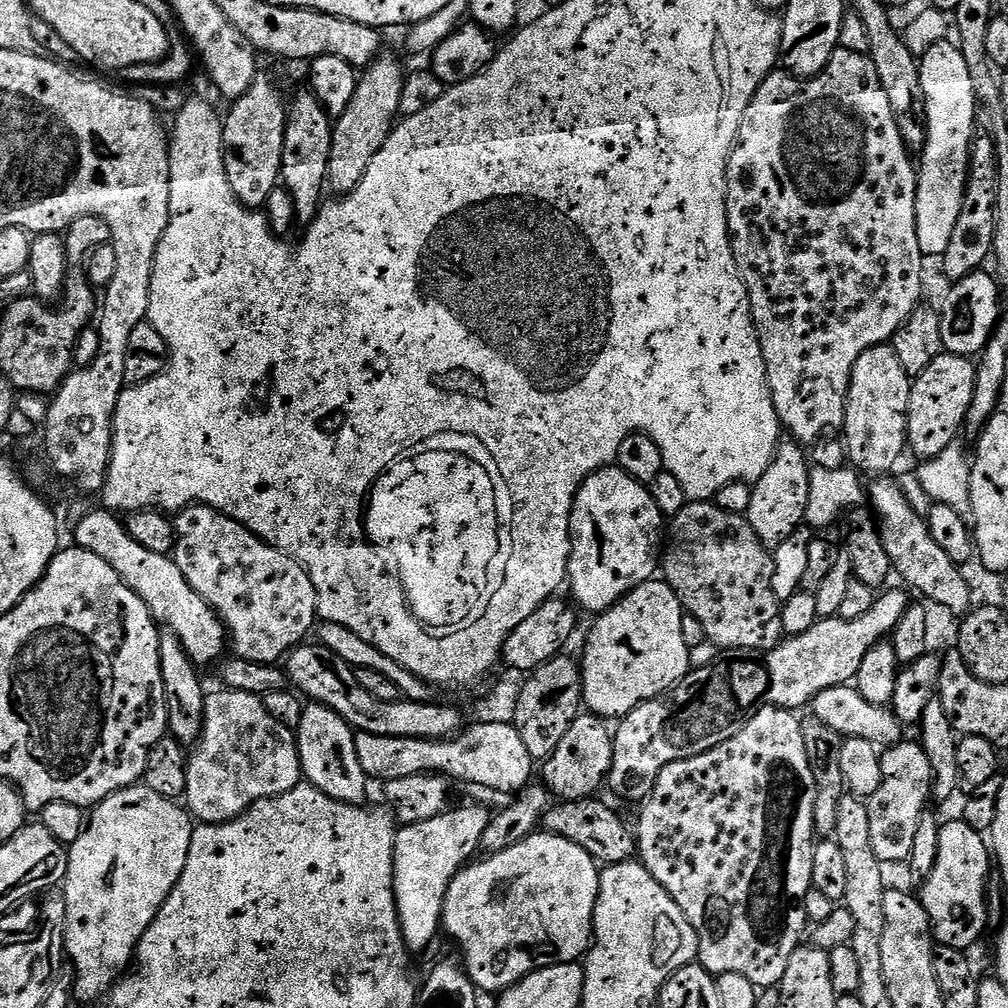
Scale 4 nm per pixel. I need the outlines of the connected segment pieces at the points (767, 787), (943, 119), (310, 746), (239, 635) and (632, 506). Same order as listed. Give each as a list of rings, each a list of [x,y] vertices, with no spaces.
[[[769,706],[760,709],[750,722],[730,742],[722,742],[722,746],[714,746],[714,750],[706,750],[706,754],[698,754],[694,758],[686,758],[678,762],[670,762],[657,776],[647,793],[648,801],[640,812],[640,821],[634,827],[634,839],[638,849],[640,863],[654,874],[654,882],[678,902],[678,910],[686,914],[690,926],[698,934],[698,963],[711,972],[714,977],[722,974],[742,974],[750,978],[757,989],[776,988],[786,974],[786,966],[790,966],[790,954],[801,947],[800,931],[809,927],[810,921],[804,909],[804,899],[812,882],[812,852],[816,836],[814,822],[815,796],[818,779],[811,770],[810,760],[806,754],[806,744],[802,740],[801,721],[794,718],[791,711],[785,708]]]
[[[948,38],[935,42],[930,50],[919,57],[918,63],[924,95],[924,119],[928,125],[924,151],[918,156],[916,178],[918,246],[925,258],[942,258],[946,254],[946,246],[950,246],[950,237],[954,235],[958,214],[962,214],[970,150],[978,132],[978,103],[974,81],[970,78],[969,67],[959,43]]]
[[[312,702],[305,707],[302,722],[294,731],[303,779],[338,802],[363,805],[367,801],[364,799],[368,796],[370,781],[358,758],[356,732],[352,725],[324,704]]]
[[[193,504],[185,508],[174,520],[176,526],[176,551],[174,559],[178,570],[182,570],[182,578],[194,590],[194,594],[202,594],[206,602],[224,622],[230,637],[230,648],[239,659],[259,664],[279,665],[288,653],[300,647],[309,639],[308,631],[318,624],[318,598],[314,590],[314,582],[310,582],[310,574],[304,565],[290,558],[282,550],[259,540],[246,526],[242,526],[232,516],[227,516],[208,508],[204,504]]]
[[[618,466],[599,468],[591,472],[582,482],[578,494],[574,498],[572,517],[572,553],[568,559],[567,583],[572,584],[571,599],[581,609],[599,614],[608,611],[618,603],[627,592],[633,592],[640,584],[653,579],[658,572],[658,561],[662,556],[660,535],[666,532],[666,517],[658,510],[651,491],[639,484],[630,474],[626,474]]]

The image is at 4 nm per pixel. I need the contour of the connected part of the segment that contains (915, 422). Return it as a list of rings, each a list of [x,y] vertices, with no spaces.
[[[941,354],[922,370],[920,376],[912,380],[912,393],[908,403],[908,443],[907,447],[912,448],[920,455],[920,458],[937,456],[946,450],[946,446],[957,443],[956,436],[965,427],[967,412],[970,410],[971,398],[974,397],[977,365],[967,356],[950,356]]]

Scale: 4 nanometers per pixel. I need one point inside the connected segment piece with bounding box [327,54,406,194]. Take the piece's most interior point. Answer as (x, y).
(362, 129)

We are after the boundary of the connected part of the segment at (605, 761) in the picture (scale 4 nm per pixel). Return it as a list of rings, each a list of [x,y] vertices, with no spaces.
[[[581,714],[574,718],[570,730],[566,730],[562,742],[558,742],[558,750],[542,764],[542,784],[557,801],[586,800],[595,797],[600,787],[605,787],[614,758],[613,735],[613,729],[599,716]]]

